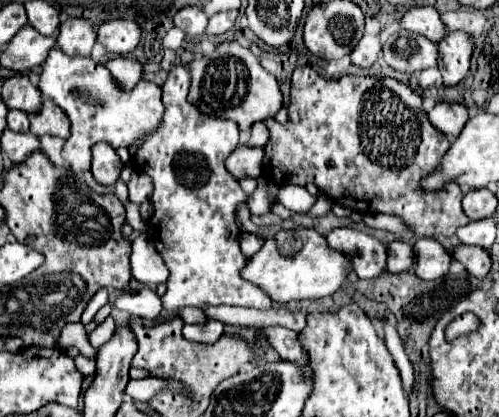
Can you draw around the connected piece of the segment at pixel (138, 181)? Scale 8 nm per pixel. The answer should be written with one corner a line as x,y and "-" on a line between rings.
135,170
131,174
131,180
127,182
127,186
129,186
129,200
135,202
135,204
141,204
143,200
147,200
149,194
153,192
151,178
145,172
139,172
139,170

